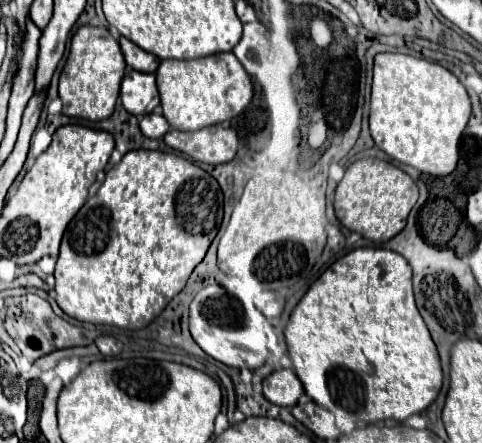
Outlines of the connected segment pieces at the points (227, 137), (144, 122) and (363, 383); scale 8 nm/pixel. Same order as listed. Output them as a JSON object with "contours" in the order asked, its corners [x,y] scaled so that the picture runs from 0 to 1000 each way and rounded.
{"contours":[[[[456,280],[407,298],[353,293],[340,307],[340,321],[353,334],[423,370],[469,370],[490,352],[490,334],[494,334],[490,298]]],[[[328,253],[295,262],[290,266],[290,289],[295,289],[299,307],[307,307],[307,312],[336,312],[353,293],[344,266],[336,257],[328,257]]],[[[739,560],[730,569],[722,569],[718,578],[710,578],[705,587],[697,587],[647,646],[643,655],[627,668],[627,677],[618,682],[618,691],[610,695],[598,736],[589,745],[593,758],[593,777],[598,777],[598,804],[610,822],[610,840],[618,849],[618,858],[627,862],[635,889],[664,916],[672,916],[676,926],[693,930],[697,916],[714,921],[734,948],[751,948],[751,953],[784,953],[784,948],[801,948],[801,944],[817,944],[826,953],[838,953],[842,944],[851,944],[855,935],[880,930],[909,894],[913,876],[917,876],[917,831],[913,831],[913,804],[905,790],[905,777],[863,695],[859,682],[859,659],[855,659],[855,605],[846,600],[842,582],[801,564],[801,560]]]]}

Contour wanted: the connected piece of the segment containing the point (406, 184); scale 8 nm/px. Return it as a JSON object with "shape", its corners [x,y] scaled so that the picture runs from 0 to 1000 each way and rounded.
{"shape":[[[751,357],[718,384],[710,411],[701,415],[693,442],[693,474],[705,506],[722,519],[743,524],[776,546],[805,546],[830,519],[838,519],[842,492],[863,451],[867,420],[842,388],[784,357]]]}

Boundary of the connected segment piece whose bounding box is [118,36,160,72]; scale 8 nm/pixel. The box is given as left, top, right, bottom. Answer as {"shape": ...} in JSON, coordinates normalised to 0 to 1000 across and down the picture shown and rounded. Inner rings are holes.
{"shape":[[[245,86],[249,104],[253,104],[253,117],[257,117],[257,131],[261,131],[261,144],[286,163],[324,163],[328,158],[328,144],[332,144],[332,131],[311,122],[311,117],[299,117],[295,108],[286,108],[278,95],[270,95],[266,86]]]}

